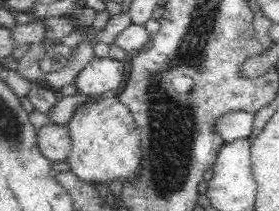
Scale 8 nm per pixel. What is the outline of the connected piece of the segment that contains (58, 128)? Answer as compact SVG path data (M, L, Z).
M47 124L37 131L37 144L49 162L65 162L71 153L69 129L66 125Z

